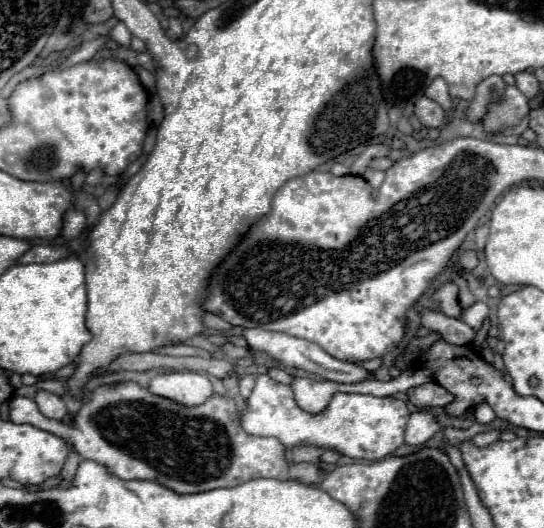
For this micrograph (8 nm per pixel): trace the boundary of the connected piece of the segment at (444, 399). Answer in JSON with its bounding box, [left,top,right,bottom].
[406,381,452,409]

